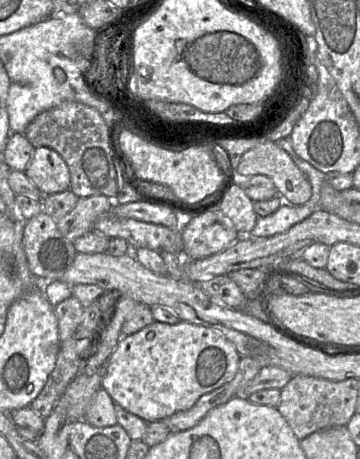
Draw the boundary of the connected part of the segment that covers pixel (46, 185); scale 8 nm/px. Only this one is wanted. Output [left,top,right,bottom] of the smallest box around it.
[24,148,70,196]

